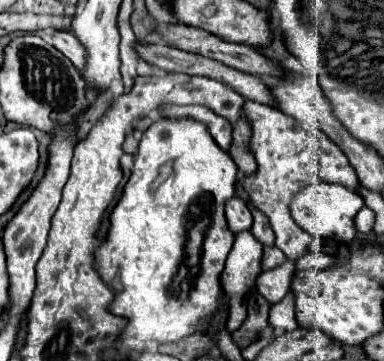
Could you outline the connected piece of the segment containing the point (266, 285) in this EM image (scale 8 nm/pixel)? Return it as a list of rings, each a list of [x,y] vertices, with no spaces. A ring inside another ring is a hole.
[[[246,100],[242,106],[242,112],[246,116],[246,122],[252,130],[250,142],[248,142],[248,152],[256,160],[256,172],[254,174],[238,174],[238,186],[242,192],[248,196],[250,206],[258,208],[262,214],[268,216],[270,226],[276,234],[276,246],[288,256],[288,262],[262,272],[260,278],[256,280],[258,292],[272,304],[280,302],[290,286],[292,274],[294,274],[294,260],[298,256],[304,256],[308,252],[308,246],[312,240],[316,240],[310,232],[304,232],[292,218],[290,214],[290,204],[292,198],[304,190],[308,184],[314,182],[330,182],[330,184],[342,184],[350,188],[352,192],[358,192],[358,176],[350,162],[346,160],[344,152],[320,130],[312,128],[308,124],[302,124],[294,120],[292,116],[286,116],[274,106],[268,104],[258,104],[254,100]]]

